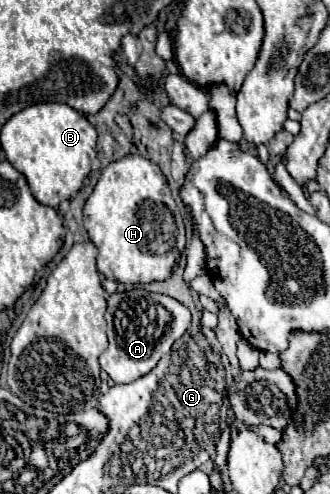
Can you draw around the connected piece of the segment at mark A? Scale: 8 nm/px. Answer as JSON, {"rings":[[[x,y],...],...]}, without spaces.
{"rings":[[[134,288],[108,296],[106,324],[110,344],[100,356],[100,366],[116,384],[128,384],[148,374],[158,364],[158,360],[170,352],[172,344],[190,326],[190,310],[170,296]]]}

